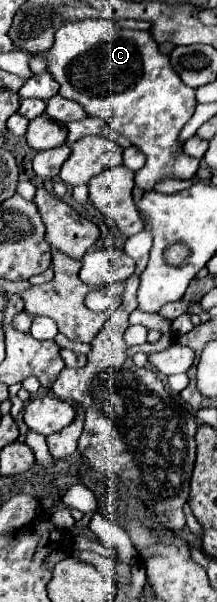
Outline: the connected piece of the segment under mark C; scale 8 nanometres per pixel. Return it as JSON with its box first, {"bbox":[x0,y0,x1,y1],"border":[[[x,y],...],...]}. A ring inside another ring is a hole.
{"bbox":[47,20,199,192],"border":[[[81,20],[61,26],[55,34],[55,44],[47,52],[47,70],[59,82],[59,94],[63,98],[79,102],[89,116],[103,118],[115,132],[127,136],[135,148],[139,148],[147,162],[141,170],[135,172],[135,186],[143,192],[153,190],[153,186],[165,178],[189,180],[199,168],[199,160],[187,156],[181,148],[179,132],[189,122],[195,112],[197,98],[195,88],[189,88],[181,82],[177,72],[169,64],[169,56],[159,52],[157,42],[149,32],[127,30],[115,26],[111,20]]]}

